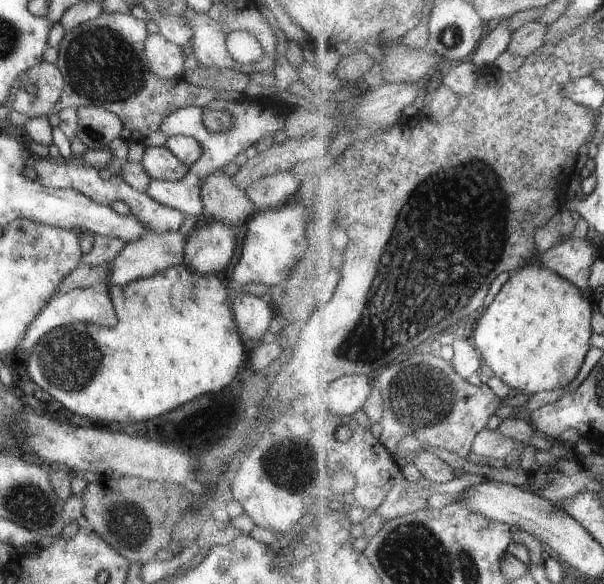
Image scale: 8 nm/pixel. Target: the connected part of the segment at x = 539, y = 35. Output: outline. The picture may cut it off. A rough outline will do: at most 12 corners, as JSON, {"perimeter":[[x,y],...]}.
{"perimeter":[[530,22],[512,32],[508,51],[528,57],[546,44],[548,25]]}

